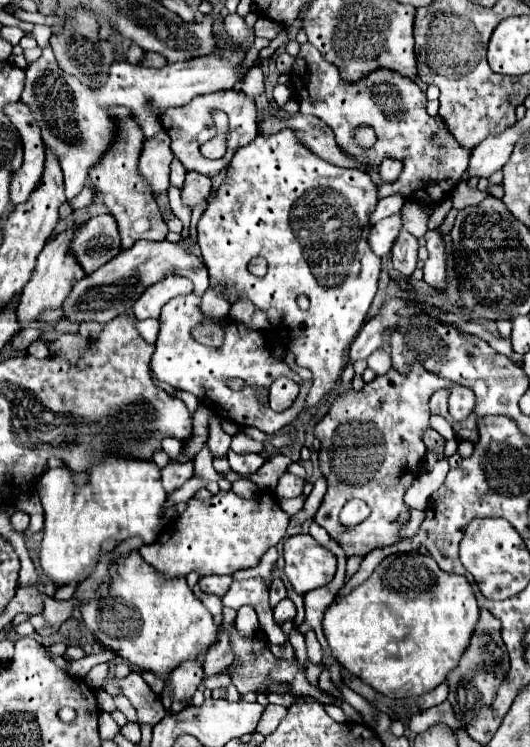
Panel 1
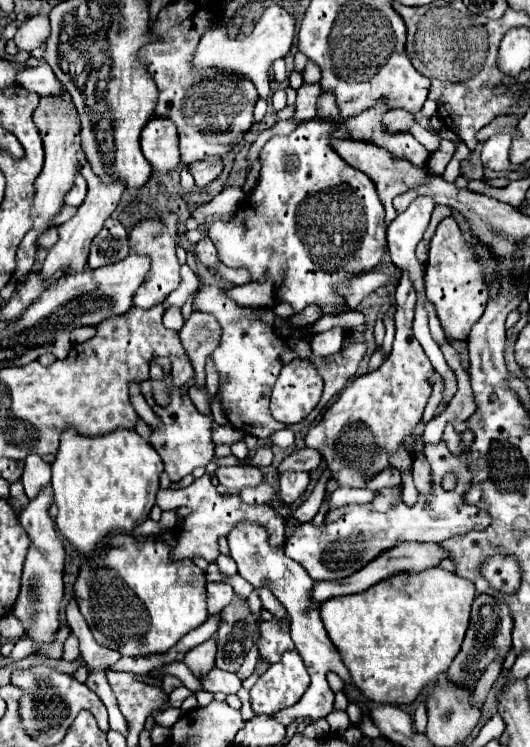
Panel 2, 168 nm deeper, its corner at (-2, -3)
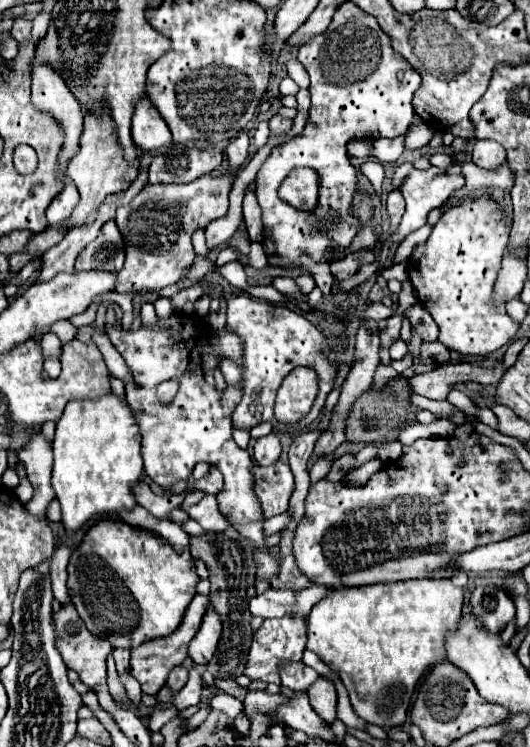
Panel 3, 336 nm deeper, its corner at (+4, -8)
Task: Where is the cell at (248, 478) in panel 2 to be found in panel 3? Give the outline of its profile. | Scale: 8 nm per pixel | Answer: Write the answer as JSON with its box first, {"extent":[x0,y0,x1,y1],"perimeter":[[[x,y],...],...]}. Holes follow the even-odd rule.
{"extent":[192,467,222,495],"perimeter":[[[210,467],[210,471],[202,477],[202,479],[196,479],[194,481],[194,487],[192,491],[204,491],[206,495],[216,495],[218,491],[222,491],[222,473],[218,471],[218,467]]]}

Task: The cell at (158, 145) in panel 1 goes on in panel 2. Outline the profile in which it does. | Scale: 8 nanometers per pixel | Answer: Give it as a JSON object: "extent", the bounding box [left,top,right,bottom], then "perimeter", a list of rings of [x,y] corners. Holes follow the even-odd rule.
{"extent":[142,118,180,172],"perimeter":[[[152,118],[142,132],[142,154],[150,166],[160,172],[172,172],[180,162],[176,126],[166,118]]]}

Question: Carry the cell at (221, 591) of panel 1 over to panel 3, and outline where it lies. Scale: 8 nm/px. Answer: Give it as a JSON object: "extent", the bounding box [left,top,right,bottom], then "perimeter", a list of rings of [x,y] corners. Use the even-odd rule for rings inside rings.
{"extent":[130,595,208,695],"perimeter":[[[196,595],[194,601],[190,601],[190,605],[186,609],[186,617],[182,619],[182,625],[178,625],[178,629],[174,633],[170,633],[170,637],[160,637],[158,641],[146,641],[146,643],[138,645],[136,649],[132,649],[130,675],[142,685],[142,693],[156,695],[160,691],[160,687],[166,683],[168,673],[172,671],[172,667],[180,665],[188,657],[188,643],[192,641],[192,637],[200,629],[206,607],[208,607],[208,597]]]}

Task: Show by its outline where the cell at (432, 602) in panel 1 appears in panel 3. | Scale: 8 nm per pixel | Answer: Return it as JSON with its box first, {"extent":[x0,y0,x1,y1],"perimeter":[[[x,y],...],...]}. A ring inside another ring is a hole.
{"extent":[306,579,462,729],"perimeter":[[[412,579],[388,585],[334,587],[308,615],[306,649],[314,651],[332,671],[338,673],[350,693],[352,707],[358,717],[382,729],[402,727],[416,681],[428,667],[446,659],[444,637],[446,631],[454,631],[458,627],[462,605],[462,589],[452,585],[450,579]]]}

